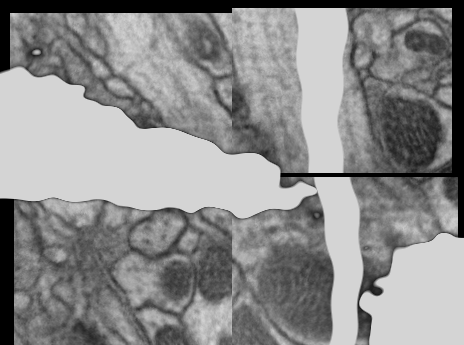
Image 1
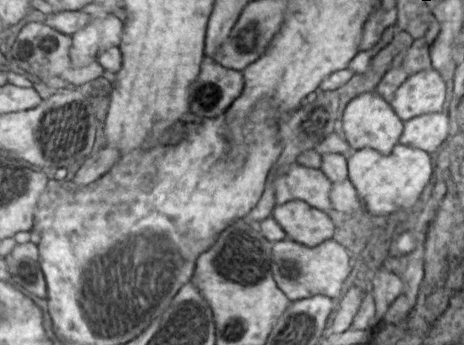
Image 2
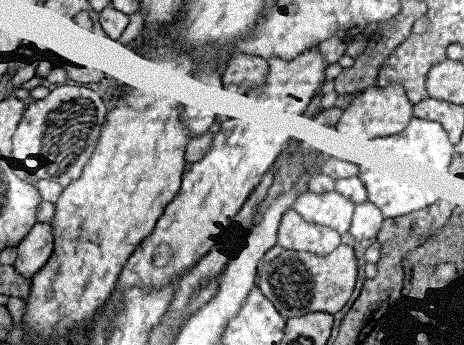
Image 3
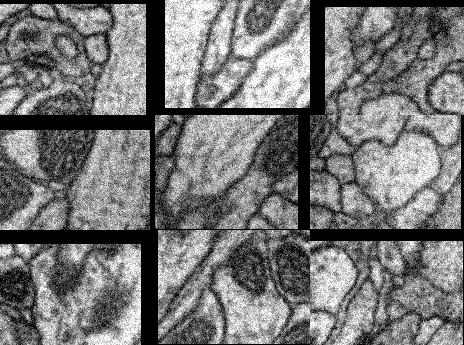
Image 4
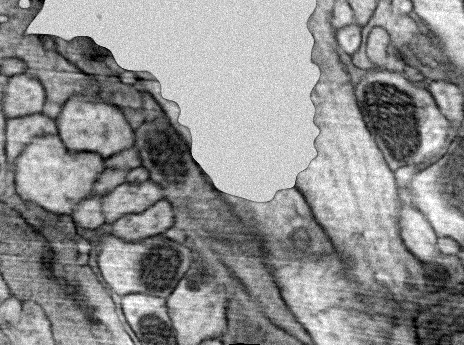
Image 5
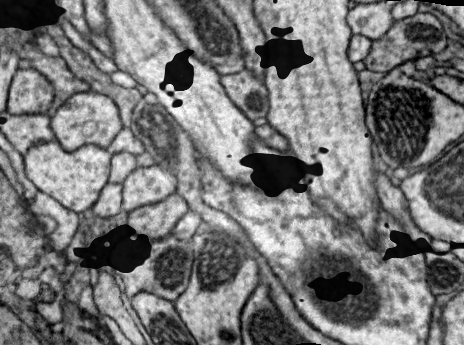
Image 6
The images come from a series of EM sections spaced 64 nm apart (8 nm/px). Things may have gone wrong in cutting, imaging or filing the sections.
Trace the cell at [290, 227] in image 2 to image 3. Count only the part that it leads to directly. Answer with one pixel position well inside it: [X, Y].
[294, 234]

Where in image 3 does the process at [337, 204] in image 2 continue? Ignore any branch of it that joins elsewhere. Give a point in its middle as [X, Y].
[367, 222]

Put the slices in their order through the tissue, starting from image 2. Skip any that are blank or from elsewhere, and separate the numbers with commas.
2, 1, 6, 4, 5, 3

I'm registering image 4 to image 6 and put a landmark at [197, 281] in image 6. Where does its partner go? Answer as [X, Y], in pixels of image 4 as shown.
[266, 283]

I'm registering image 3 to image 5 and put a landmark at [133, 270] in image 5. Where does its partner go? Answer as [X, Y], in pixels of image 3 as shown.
[317, 286]

